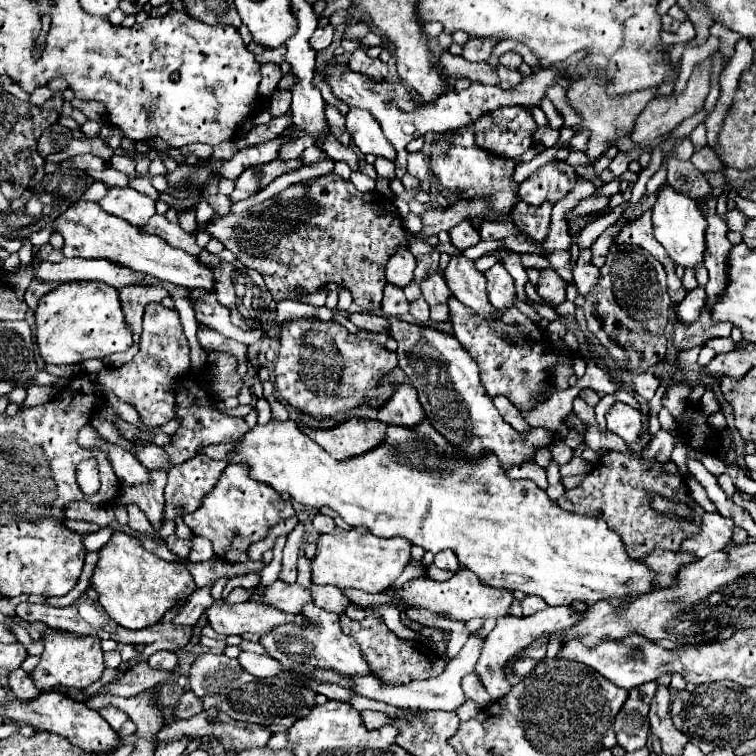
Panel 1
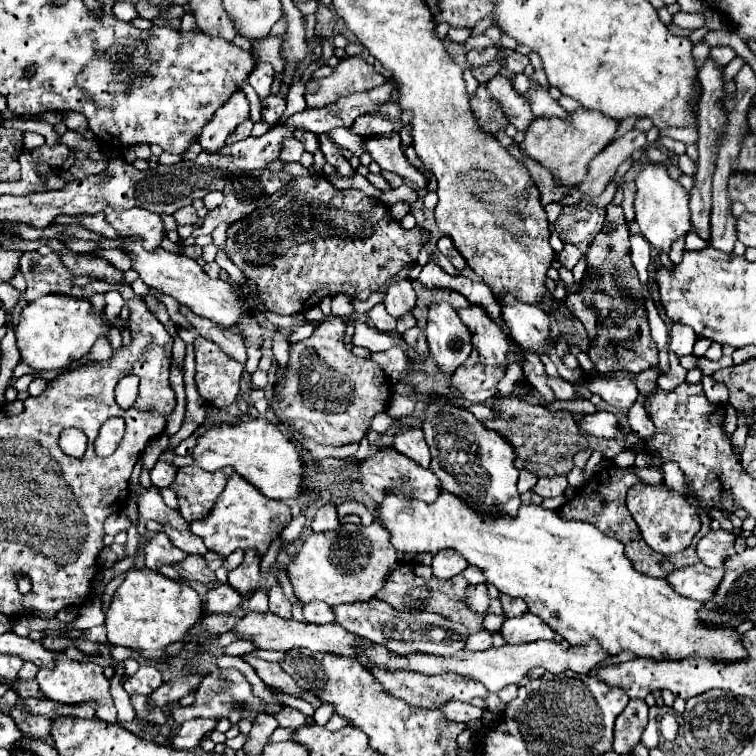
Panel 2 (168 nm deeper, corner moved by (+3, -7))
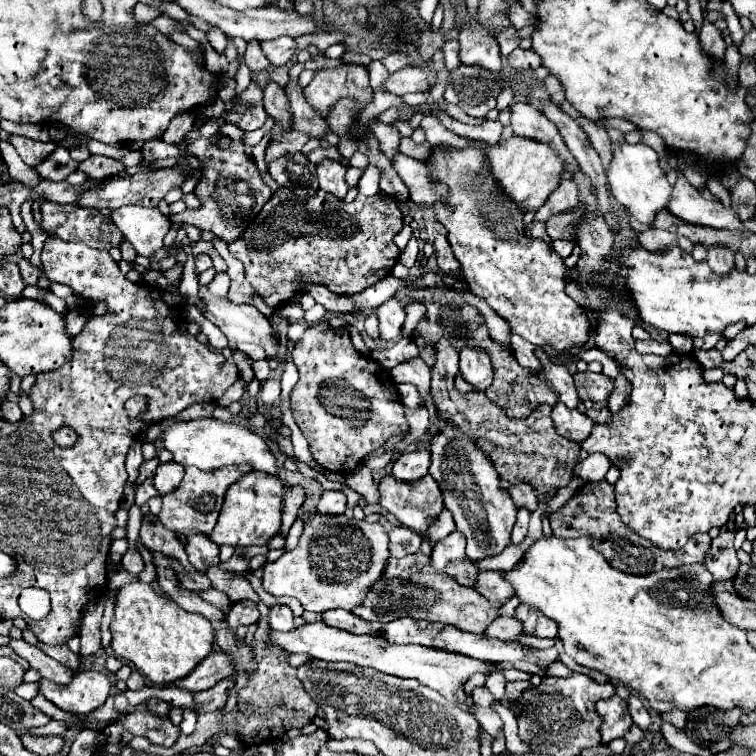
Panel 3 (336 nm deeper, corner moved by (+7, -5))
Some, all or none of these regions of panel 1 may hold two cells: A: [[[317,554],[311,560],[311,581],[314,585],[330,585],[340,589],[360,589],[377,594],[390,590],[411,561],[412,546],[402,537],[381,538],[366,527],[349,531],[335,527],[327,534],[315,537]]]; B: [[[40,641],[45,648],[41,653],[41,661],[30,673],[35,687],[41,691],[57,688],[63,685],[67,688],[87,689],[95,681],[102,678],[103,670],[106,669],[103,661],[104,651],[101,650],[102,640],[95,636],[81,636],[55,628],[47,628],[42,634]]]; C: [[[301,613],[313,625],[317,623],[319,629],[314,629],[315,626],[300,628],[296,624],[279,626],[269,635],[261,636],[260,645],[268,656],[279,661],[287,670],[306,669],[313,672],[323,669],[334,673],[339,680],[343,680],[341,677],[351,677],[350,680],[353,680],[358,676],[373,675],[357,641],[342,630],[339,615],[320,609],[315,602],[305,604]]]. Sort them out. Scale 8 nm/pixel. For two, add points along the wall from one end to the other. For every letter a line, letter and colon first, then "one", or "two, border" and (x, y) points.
A: one
B: one
C: one

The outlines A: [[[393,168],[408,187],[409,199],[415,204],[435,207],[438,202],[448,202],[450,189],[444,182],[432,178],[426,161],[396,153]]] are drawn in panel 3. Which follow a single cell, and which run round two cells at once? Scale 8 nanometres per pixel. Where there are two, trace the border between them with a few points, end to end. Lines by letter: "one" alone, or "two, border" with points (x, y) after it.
A: one

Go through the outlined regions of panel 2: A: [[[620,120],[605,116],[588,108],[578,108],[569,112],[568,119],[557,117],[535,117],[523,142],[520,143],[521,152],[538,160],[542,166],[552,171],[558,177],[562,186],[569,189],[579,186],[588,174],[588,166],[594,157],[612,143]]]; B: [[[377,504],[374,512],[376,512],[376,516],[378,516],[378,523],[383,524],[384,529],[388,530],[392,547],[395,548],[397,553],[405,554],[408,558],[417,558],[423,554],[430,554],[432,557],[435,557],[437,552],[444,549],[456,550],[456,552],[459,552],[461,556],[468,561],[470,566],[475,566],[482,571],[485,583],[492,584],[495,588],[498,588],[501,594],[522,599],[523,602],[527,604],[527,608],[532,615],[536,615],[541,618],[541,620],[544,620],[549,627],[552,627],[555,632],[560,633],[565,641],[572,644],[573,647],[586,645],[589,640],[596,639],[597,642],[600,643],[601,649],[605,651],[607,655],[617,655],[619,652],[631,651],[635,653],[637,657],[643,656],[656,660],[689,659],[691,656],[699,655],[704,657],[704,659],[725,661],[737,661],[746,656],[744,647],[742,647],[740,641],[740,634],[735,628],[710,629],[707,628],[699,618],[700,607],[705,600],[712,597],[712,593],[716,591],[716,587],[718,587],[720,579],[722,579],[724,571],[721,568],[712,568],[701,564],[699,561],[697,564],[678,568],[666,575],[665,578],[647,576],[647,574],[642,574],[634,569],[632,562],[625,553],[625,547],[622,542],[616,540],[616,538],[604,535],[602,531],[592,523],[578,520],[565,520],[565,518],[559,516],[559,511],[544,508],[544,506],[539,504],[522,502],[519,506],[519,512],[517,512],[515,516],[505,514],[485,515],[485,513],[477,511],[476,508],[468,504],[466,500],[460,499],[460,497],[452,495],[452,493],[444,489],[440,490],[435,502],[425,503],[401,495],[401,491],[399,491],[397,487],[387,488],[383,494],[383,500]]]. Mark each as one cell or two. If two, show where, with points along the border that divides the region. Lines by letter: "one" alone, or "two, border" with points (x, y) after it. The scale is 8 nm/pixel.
A: one
B: two, border (666, 578), (666, 581), (680, 595), (699, 600), (702, 603)

